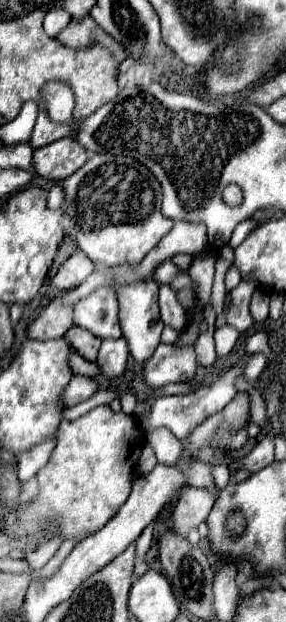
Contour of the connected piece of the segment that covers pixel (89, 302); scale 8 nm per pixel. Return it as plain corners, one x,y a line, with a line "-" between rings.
99,287
73,305
73,323
101,339
119,339
117,299
113,287

